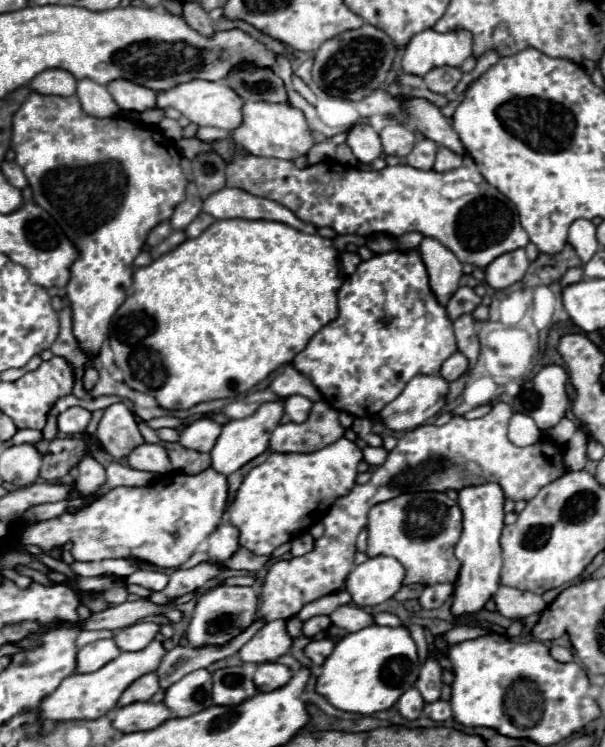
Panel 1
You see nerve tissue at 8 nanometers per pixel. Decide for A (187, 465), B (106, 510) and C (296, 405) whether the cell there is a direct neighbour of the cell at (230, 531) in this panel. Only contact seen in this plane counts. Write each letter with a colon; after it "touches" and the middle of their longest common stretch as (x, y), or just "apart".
A: apart
B: touches (213, 530)
C: apart

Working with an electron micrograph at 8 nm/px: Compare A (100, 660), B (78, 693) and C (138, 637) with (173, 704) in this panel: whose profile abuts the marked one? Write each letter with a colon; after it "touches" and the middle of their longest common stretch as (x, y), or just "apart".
A: apart
B: apart
C: apart

